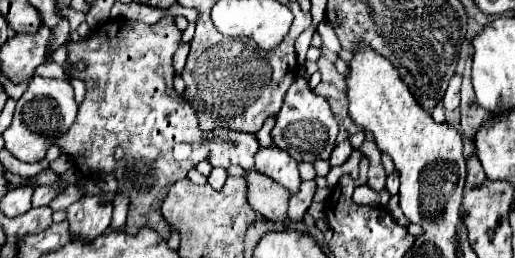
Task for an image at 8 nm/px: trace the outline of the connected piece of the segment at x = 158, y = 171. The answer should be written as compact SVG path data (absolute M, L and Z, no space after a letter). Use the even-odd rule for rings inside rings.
M164 17L156 25L110 19L86 41L68 43L64 73L68 79L80 79L86 85L86 97L80 103L74 125L56 139L56 145L74 159L74 165L82 175L96 171L112 173L116 177L118 193L128 195L130 199L124 227L128 235L136 235L140 227L152 227L164 241L168 241L172 229L160 211L168 187L172 187L176 179L184 179L200 161L224 169L230 165L252 169L254 155L260 149L258 139L252 133L236 133L228 129L202 131L198 127L196 111L172 87L172 55L178 49L180 37L182 33L176 29L172 17ZM90 59L94 59L94 67L86 65ZM80 61L86 65L84 71L74 69ZM176 143L192 145L192 155L186 161L176 161L172 157ZM116 147L124 149L124 159L120 161L114 161Z

